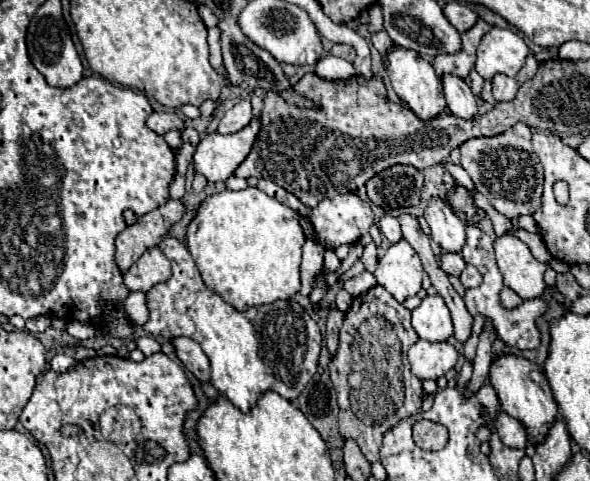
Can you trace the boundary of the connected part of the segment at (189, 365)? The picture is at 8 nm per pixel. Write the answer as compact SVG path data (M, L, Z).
M175 338L173 340L175 350L179 360L185 364L185 368L199 380L199 382L209 382L211 378L211 366L209 366L209 358L205 356L205 352L201 350L201 346L191 340L191 338Z

